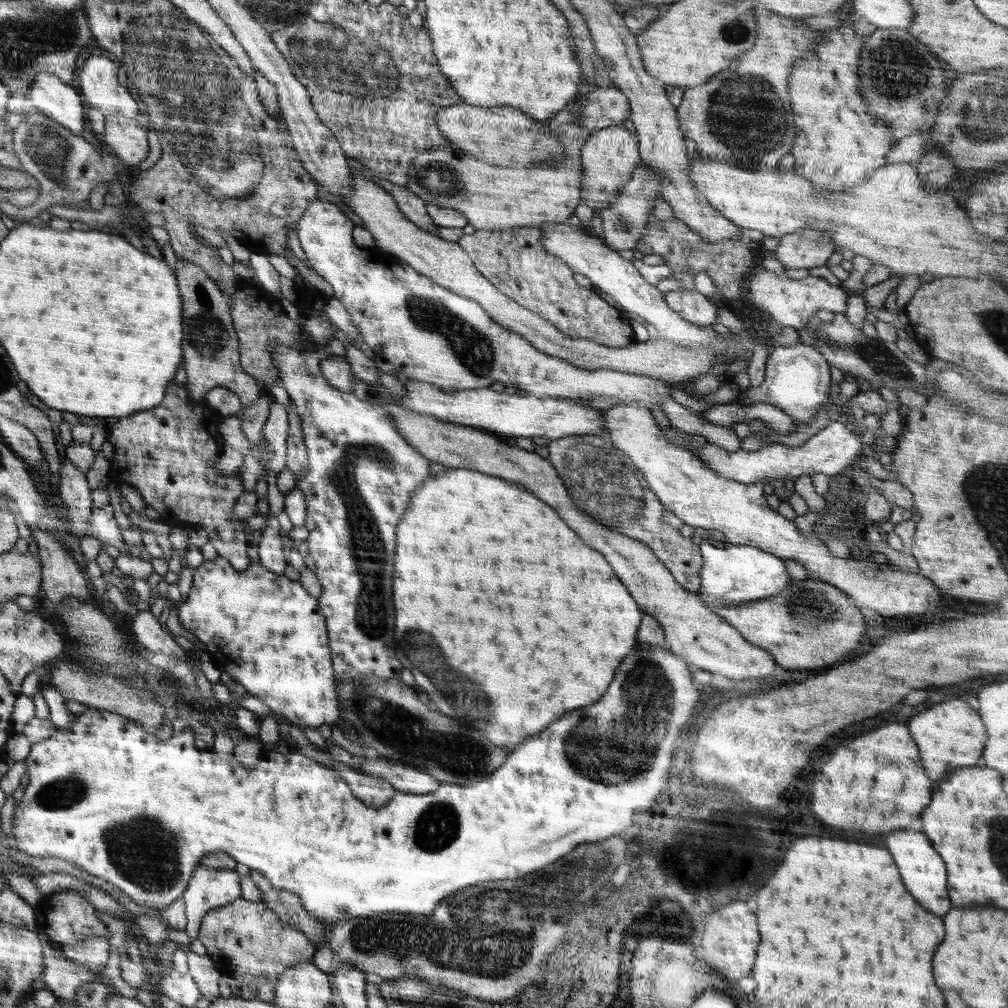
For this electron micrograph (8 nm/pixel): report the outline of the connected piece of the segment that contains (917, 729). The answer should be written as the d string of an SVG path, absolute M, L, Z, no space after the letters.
M960 698L934 704L926 712L920 712L908 722L908 728L920 748L924 770L932 780L944 780L960 766L974 766L982 756L984 744L988 740L978 712Z

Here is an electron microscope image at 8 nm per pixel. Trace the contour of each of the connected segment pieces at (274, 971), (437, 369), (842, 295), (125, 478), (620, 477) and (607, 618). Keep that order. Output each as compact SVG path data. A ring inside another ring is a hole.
M242 897L204 915L198 940L204 944L221 976L275 986L278 977L291 966L313 960L316 948L297 928L282 924L278 915L262 902Z
M317 198L312 202L298 221L296 230L299 243L306 253L312 270L332 286L334 295L331 298L344 304L348 316L352 317L352 322L358 327L364 342L408 379L433 384L446 392L488 388L496 382L502 382L505 386L517 387L520 393L531 394L538 398L546 396L581 398L591 394L594 397L614 398L618 405L637 402L647 409L652 406L661 408L662 398L671 396L673 385L685 390L688 380L673 384L650 376L616 370L584 370L572 366L572 363L564 359L540 352L522 338L522 335L494 322L476 301L450 292L431 278L411 268L400 258L392 256L384 262L376 261L369 250L363 250L354 243L352 229L356 224L344 212L327 199Z
M765 269L752 273L745 280L745 296L747 302L752 303L763 315L773 318L781 324L792 326L796 330L809 324L810 316L814 316L820 308L832 310L835 313L844 313L848 309L850 296L841 286L828 283L820 277L806 277L804 279L792 279L787 275L776 276Z
M172 382L166 389L162 402L150 410L141 410L118 419L118 423L108 427L106 439L112 445L113 455L109 462L110 475L118 483L127 482L142 495L147 507L151 507L160 516L184 518L192 514L192 525L202 524L209 536L209 542L216 552L237 570L243 571L250 566L250 557L246 553L249 540L244 531L246 524L234 519L233 509L238 497L246 490L238 472L218 474L215 469L216 459L223 449L218 424L223 420L216 410L210 408L205 400L198 405L189 403L185 385Z
M592 434L550 439L547 447L549 456L546 459L560 475L576 508L606 528L642 541L666 565L682 588L698 592L703 565L700 547L692 543L690 537L683 537L680 531L662 522L666 509L628 455L618 450L608 438Z
M458 468L458 470L450 470L446 474L426 480L414 494L414 510L412 510L412 500L410 500L410 508L406 508L396 534L398 534L398 540L396 540L398 546L396 546L396 558L394 558L394 562L396 562L394 564L396 628L394 628L393 637L398 660L406 670L410 670L414 675L415 688L429 694L429 698L436 704L438 712L460 721L462 724L474 726L476 731L483 734L490 743L498 748L508 746L514 750L531 736L542 732L544 728L548 727L548 724L552 724L554 720L564 716L566 712L580 708L580 706L596 704L602 698L602 694L606 692L608 684L612 682L618 664L632 652L632 648L636 644L636 632L638 632L638 626L641 625L642 610L638 608L636 601L630 596L630 592L626 590L626 585L618 580L618 576L614 580L614 572L604 556L600 556L590 546L582 544L582 540L574 532L570 532L570 528L558 518L558 514L548 504L544 504L534 494L530 494L522 488L516 488L514 484L510 484L502 478L486 476L482 472L474 472L474 470L466 470L466 468ZM442 502L446 502L450 508L438 508L438 504L442 504ZM508 614L544 614L544 616L526 616L526 618L514 616L512 618ZM416 660L466 660L466 662L416 662Z

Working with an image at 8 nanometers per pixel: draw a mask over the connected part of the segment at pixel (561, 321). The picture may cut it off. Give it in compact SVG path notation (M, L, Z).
M526 225L494 231L476 229L474 234L463 235L457 243L468 254L478 273L489 280L499 292L513 299L522 308L549 320L565 335L573 339L593 340L610 348L624 348L638 342L634 337L628 315L625 315L620 309L610 307L610 304L598 297L594 290L576 283L574 277L572 277L574 276L572 269L558 257L546 253L546 250L542 247L542 233L540 233L539 227Z

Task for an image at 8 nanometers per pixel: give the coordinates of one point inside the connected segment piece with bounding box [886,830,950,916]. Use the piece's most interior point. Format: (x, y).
(923, 872)

